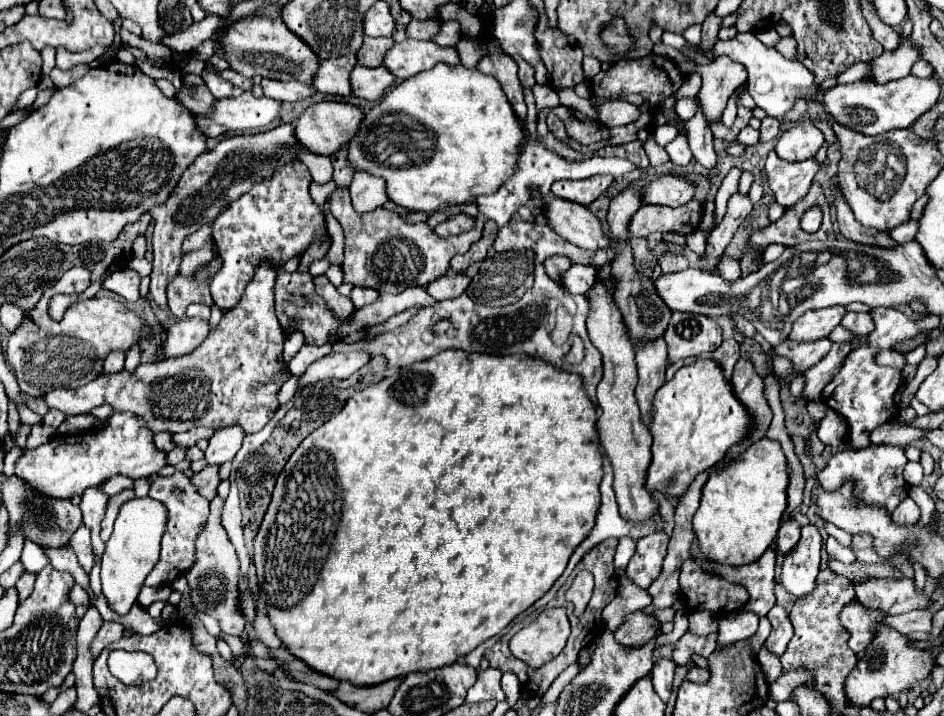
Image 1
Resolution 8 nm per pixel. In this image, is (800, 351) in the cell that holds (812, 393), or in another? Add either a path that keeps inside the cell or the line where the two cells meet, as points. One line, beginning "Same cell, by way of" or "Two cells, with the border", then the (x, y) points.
Two cells, with the border (803, 375), (811, 366), (816, 366), (826, 357), (834, 343)

